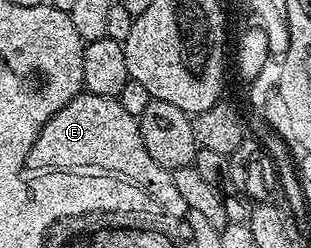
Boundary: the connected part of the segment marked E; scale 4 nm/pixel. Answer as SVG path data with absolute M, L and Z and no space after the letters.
M88 92L78 94L63 108L59 108L59 112L55 112L55 116L51 116L51 120L47 120L47 124L43 124L35 144L31 144L31 152L27 152L25 157L25 169L84 171L86 168L116 175L118 178L133 182L154 200L154 207L157 210L161 209L169 218L181 220L190 211L187 200L183 200L183 195L175 189L175 180L171 171L155 164L155 160L151 160L151 155L147 153L147 148L143 145L143 136L138 119L132 118L127 112L123 112L123 108L116 97L101 97L98 94Z

